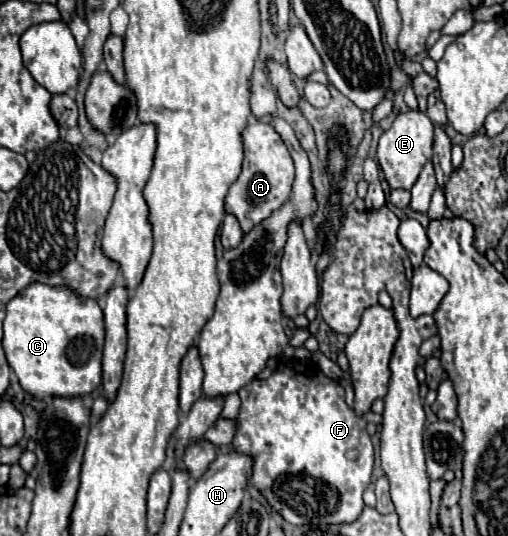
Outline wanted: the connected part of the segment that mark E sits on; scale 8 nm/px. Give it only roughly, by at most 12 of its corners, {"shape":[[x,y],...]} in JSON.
{"shape":[[400,111],[378,143],[390,189],[412,189],[432,157],[432,121]]}

